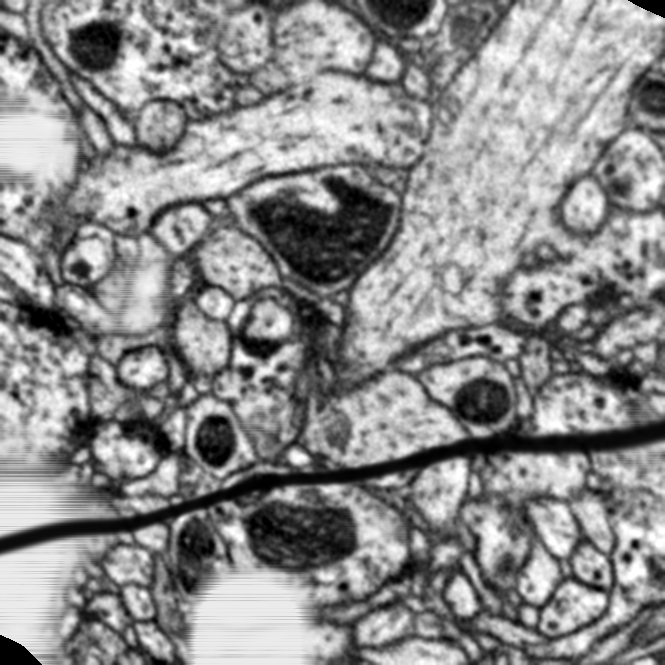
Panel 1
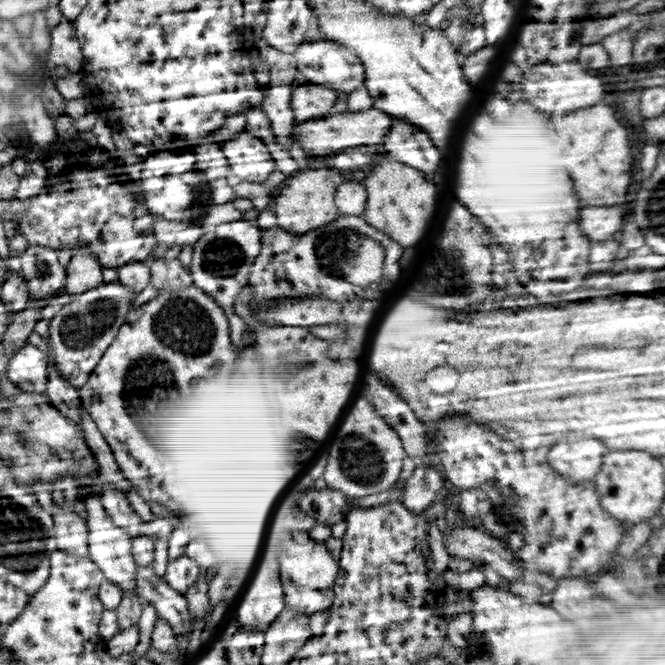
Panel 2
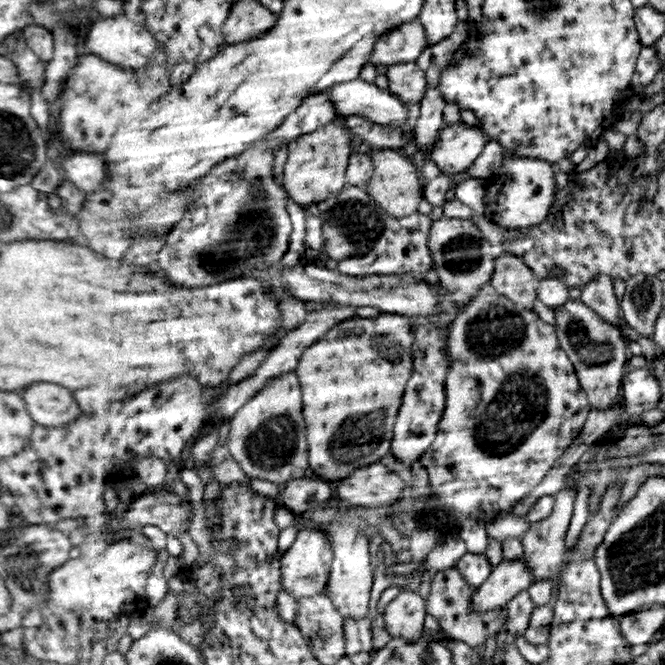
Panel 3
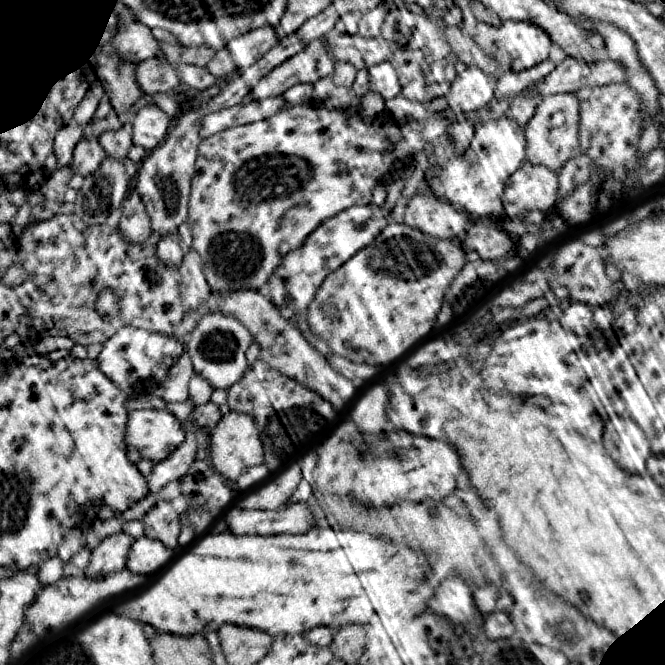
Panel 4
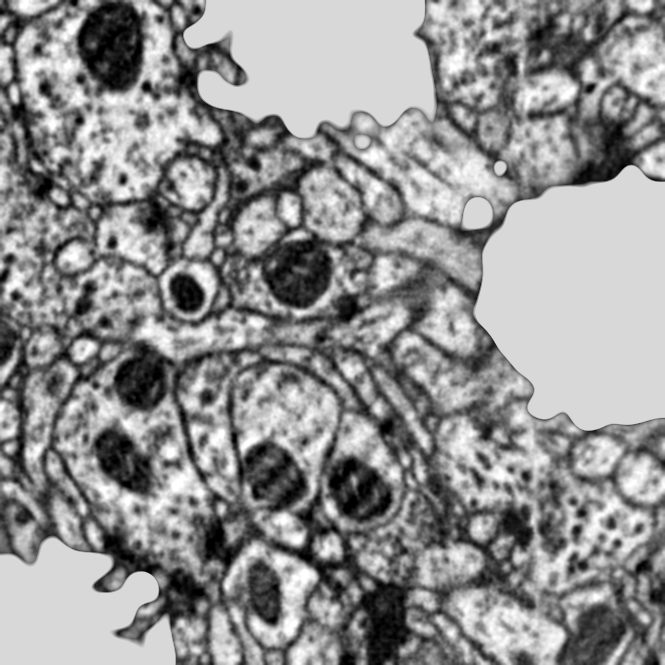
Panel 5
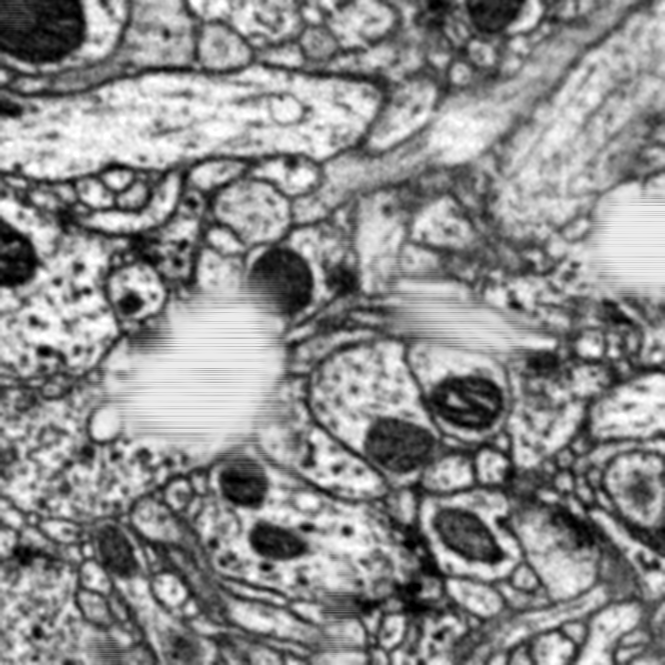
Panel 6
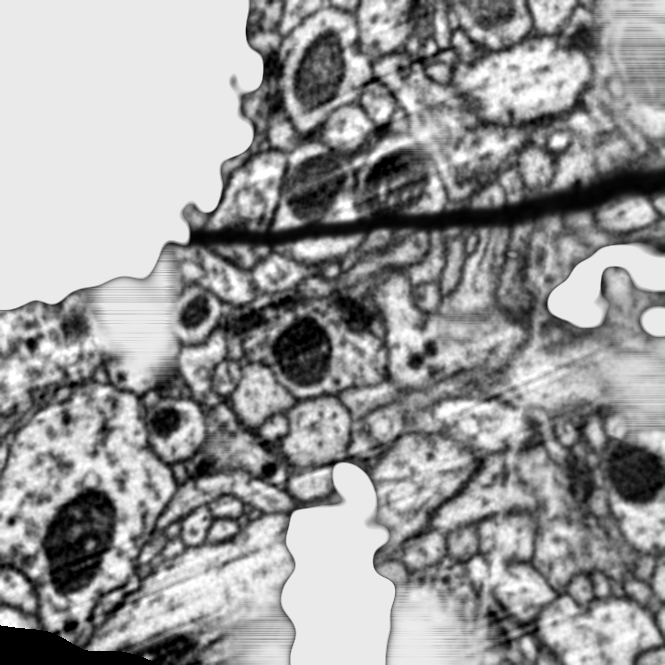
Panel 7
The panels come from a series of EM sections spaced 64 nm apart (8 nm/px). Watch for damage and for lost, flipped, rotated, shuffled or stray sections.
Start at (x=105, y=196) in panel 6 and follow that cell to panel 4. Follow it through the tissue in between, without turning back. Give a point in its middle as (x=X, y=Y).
(x=111, y=555)

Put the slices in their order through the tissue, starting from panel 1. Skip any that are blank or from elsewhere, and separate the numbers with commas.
1, 2, 3, 4, 5, 6, 7

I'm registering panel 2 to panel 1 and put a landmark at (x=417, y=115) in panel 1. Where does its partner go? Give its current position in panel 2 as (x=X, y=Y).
(x=573, y=274)

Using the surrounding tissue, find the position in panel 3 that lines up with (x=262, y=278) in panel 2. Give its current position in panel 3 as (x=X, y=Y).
(x=423, y=269)

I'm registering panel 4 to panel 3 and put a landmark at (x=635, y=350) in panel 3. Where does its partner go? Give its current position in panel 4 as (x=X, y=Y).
(x=129, y=162)

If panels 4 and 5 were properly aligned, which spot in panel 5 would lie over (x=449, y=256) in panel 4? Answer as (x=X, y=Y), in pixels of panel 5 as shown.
(x=307, y=507)

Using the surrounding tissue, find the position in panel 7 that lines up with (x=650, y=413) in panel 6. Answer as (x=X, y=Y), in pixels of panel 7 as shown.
(x=542, y=69)

